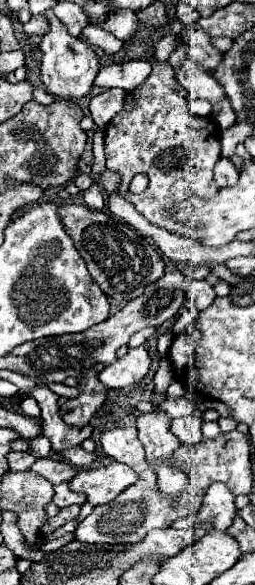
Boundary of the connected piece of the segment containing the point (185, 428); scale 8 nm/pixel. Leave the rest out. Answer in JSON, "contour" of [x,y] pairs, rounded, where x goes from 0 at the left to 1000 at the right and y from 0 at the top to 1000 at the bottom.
{"contour":[[[718,711],[718,715],[686,715],[671,721],[671,738],[718,756],[718,759],[773,759],[788,756],[788,715],[780,711]]]}

